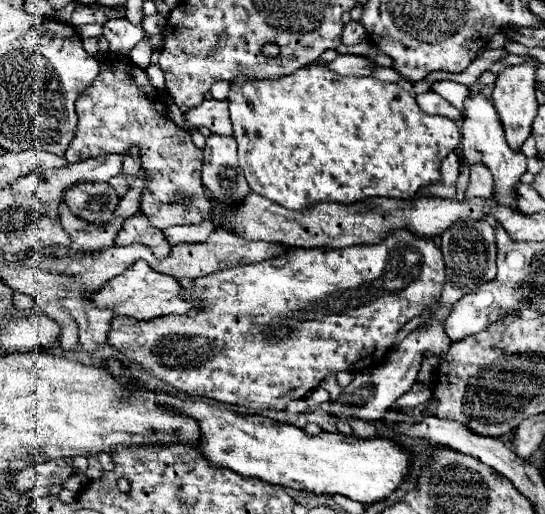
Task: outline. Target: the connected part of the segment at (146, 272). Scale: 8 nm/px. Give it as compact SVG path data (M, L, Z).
M138 260L124 274L104 284L104 288L100 288L100 294L92 296L92 302L98 308L110 308L114 314L120 314L120 316L130 316L136 320L150 320L150 318L158 318L158 316L166 316L174 312L186 314L192 308L192 304L184 302L178 296L178 292L180 292L180 284L176 282L176 278L168 274L160 274L152 270L144 260Z

